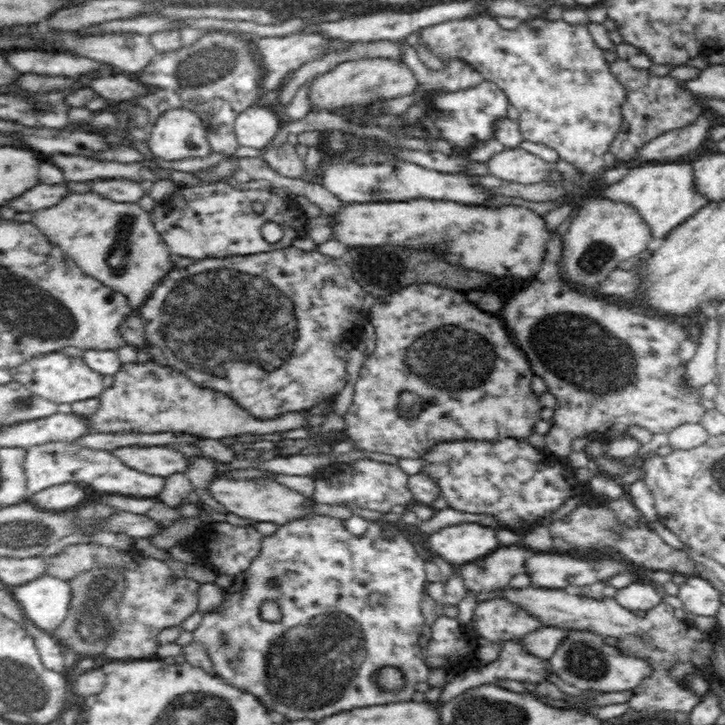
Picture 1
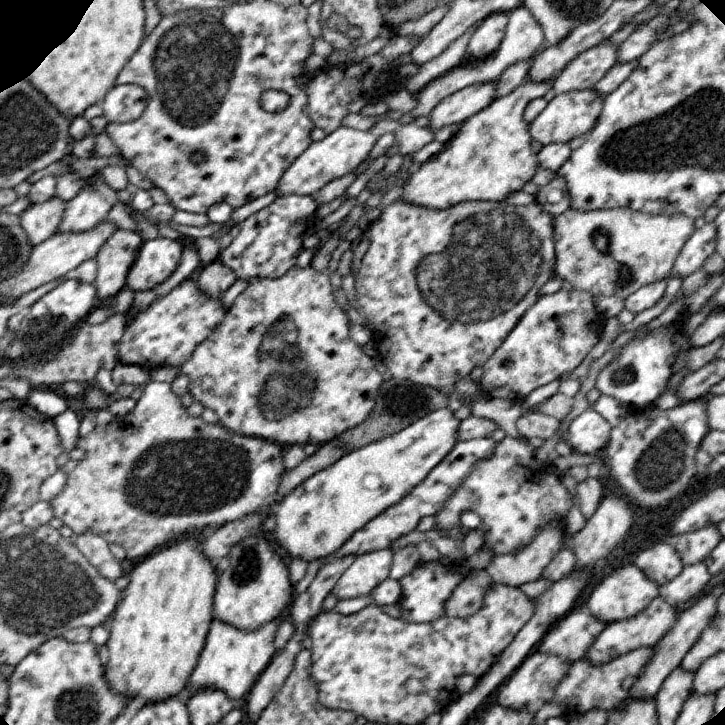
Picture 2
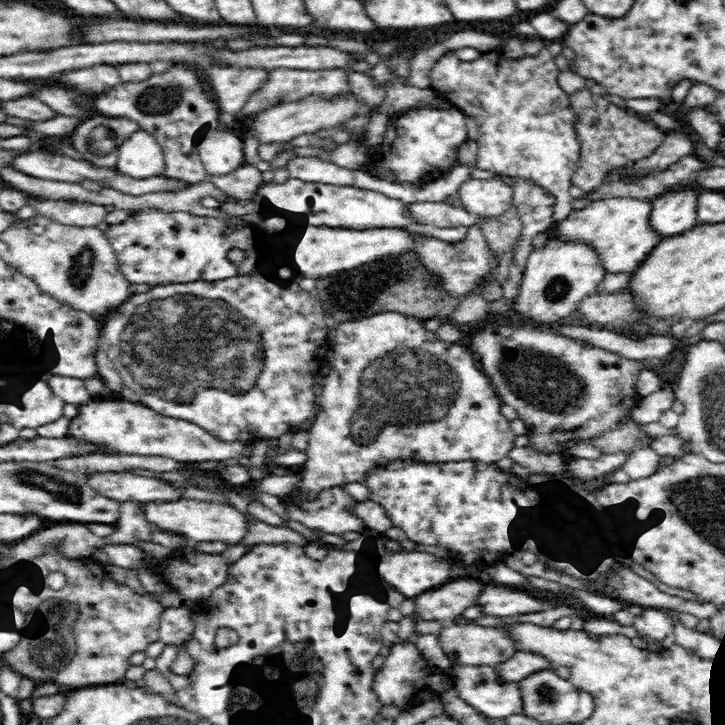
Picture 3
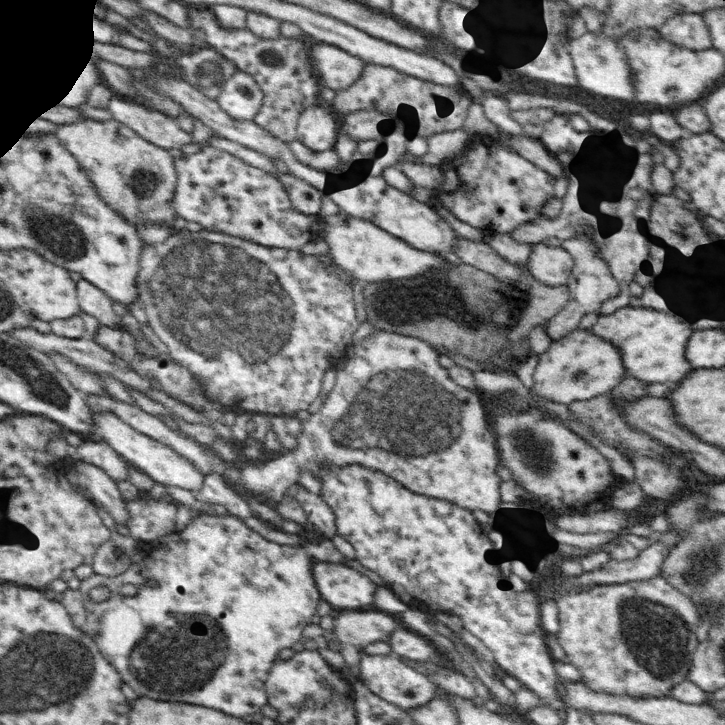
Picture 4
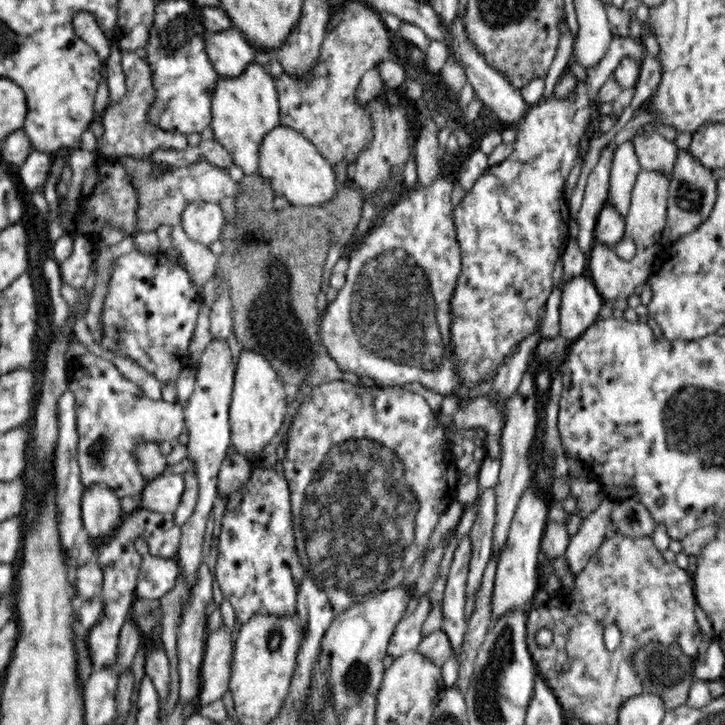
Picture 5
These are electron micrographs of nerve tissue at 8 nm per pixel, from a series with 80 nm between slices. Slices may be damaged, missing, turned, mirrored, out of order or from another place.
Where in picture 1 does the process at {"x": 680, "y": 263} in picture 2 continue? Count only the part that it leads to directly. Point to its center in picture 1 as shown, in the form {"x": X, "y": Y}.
{"x": 44, "y": 195}

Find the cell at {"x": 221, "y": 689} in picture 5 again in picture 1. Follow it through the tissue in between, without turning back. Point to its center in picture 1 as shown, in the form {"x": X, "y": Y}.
{"x": 120, "y": 191}

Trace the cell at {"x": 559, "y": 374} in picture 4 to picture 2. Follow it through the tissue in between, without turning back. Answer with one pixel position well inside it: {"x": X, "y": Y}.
{"x": 253, "y": 589}

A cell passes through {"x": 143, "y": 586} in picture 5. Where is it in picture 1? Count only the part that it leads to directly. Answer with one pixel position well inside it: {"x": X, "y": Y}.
{"x": 178, "y": 134}

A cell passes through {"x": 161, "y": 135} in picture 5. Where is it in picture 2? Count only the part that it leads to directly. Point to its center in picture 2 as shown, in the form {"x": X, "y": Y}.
{"x": 293, "y": 716}

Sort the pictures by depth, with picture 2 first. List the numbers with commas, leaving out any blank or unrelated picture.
2, 1, 3, 4, 5

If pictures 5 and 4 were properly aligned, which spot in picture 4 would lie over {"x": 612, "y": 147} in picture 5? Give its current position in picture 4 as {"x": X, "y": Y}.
{"x": 471, "y": 674}

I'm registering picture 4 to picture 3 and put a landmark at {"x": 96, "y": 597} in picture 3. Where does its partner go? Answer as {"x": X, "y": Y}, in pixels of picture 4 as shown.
{"x": 45, "y": 501}

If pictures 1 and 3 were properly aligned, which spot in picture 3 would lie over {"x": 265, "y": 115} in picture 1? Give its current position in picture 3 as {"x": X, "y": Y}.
{"x": 231, "y": 142}

